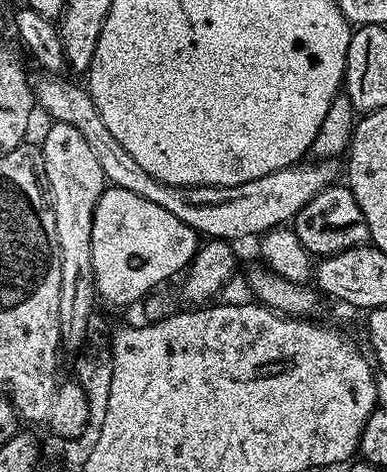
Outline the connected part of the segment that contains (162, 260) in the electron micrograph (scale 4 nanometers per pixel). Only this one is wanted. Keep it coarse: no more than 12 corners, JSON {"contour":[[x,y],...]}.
{"contour":[[109,187],[95,207],[97,296],[129,305],[184,274],[199,234]]}

